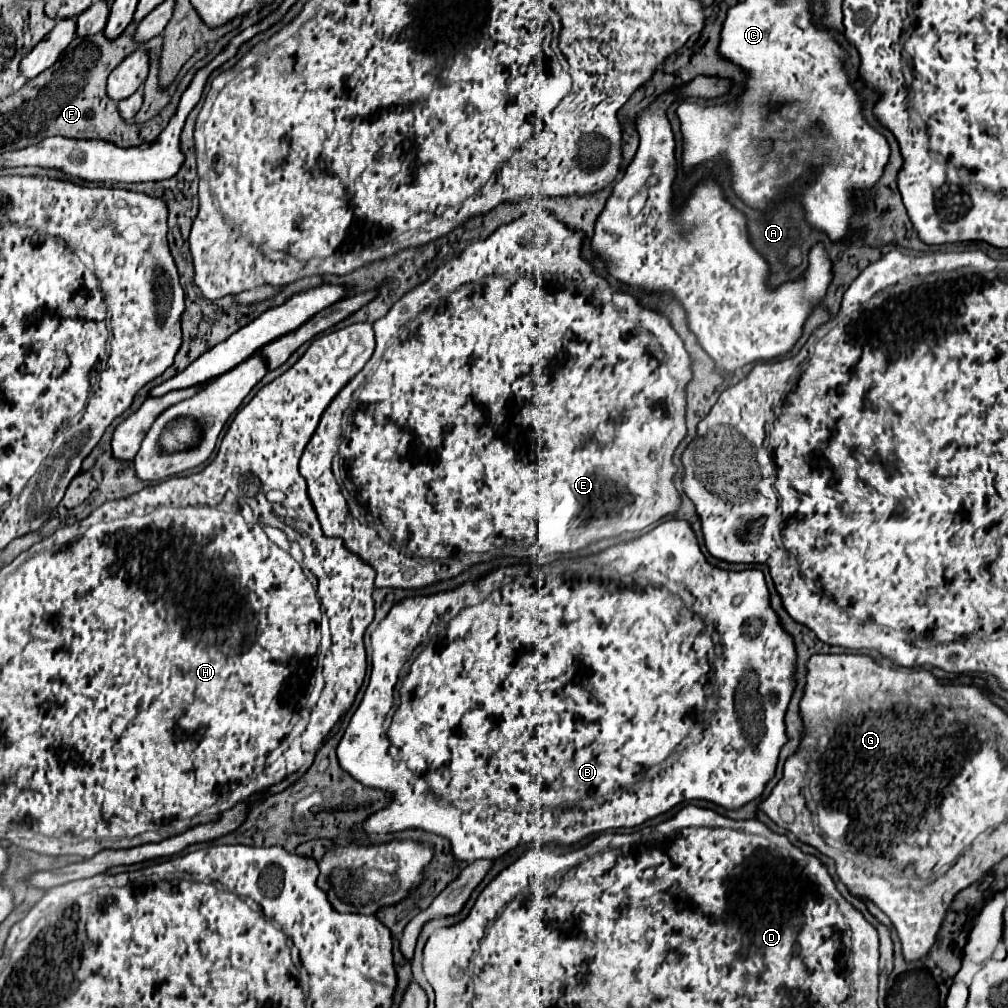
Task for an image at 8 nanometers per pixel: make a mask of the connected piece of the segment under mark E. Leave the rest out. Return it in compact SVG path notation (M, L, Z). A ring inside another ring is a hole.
M537 209L537 211L539 211L539 235L537 235L537 215L535 215L535 211L529 211L529 213L525 213L521 219L515 219L515 221L511 221L509 225L503 225L501 229L497 229L495 233L491 233L487 239L479 239L477 243L471 243L469 247L465 247L465 251L463 251L461 255L457 255L457 257L449 259L447 263L443 263L441 267L437 267L435 273L433 273L427 281L423 281L423 283L419 283L417 287L413 287L411 291L407 291L407 293L387 311L387 315L383 315L381 319L377 319L377 323L373 323L375 341L377 341L375 353L373 353L373 357L369 359L369 363L361 369L361 375L353 377L353 379L349 381L349 385L343 387L343 389L349 389L349 387L359 387L359 389L357 389L355 393L353 393L353 389L351 389L349 393L341 393L341 391L337 393L337 399L333 399L333 403L325 409L325 415L321 417L321 423L319 423L317 431L313 433L311 441L309 441L307 447L305 447L305 453L303 453L301 463L299 463L299 467L301 467L299 471L301 471L301 475L303 475L305 481L307 481L307 495L309 495L309 501L311 501L311 505L313 505L317 517L319 517L319 523L321 523L323 533L325 533L327 537L339 537L339 539L343 539L345 547L347 547L351 553L359 555L367 565L373 565L373 569L375 569L375 573L377 573L377 577L375 577L375 587L377 587L377 589L381 589L381 587L391 587L391 589L421 589L421 587L429 587L429 585L433 585L433 583L437 583L437 581L443 581L443 579L453 579L453 577L457 577L459 573L467 571L467 569L471 567L471 561L473 561L473 565L477 565L477 563L481 563L481 561L491 561L491 559L499 557L501 553L503 553L503 557L509 555L509 545L511 545L510 554L514 555L518 553L514 556L528 557L529 561L527 562L543 566L559 558L569 558L572 554L576 554L580 549L583 549L585 545L589 545L589 543L593 543L605 537L617 536L624 532L641 531L653 525L662 517L677 513L677 509L679 509L679 505L681 505L679 491L677 491L675 485L673 485L673 477L676 473L676 468L672 458L675 449L677 449L677 445L683 441L683 437L685 437L685 433L687 433L685 427L683 427L683 421L681 421L681 419L683 419L681 411L685 409L685 387L687 387L687 383L691 381L691 355L687 353L687 349L685 349L685 345L683 345L683 339L677 335L677 331L671 327L671 323L669 323L669 319L667 319L665 315L659 315L659 313L655 313L655 311L651 311L651 309L641 307L639 301L637 301L633 295L627 295L627 293L619 291L617 287L609 285L603 277L599 277L599 275L595 273L593 265L581 255L581 243L583 243L583 239L581 239L583 233L581 233L581 231L575 231L575 229L567 227L565 223L561 223L561 221L555 219L555 217L553 217L553 221L551 221L551 217L543 213L543 211L547 211L547 209ZM351 393L353 393L355 407L351 409L351 413L349 413L349 417L347 417L347 423L345 423L345 429L343 429L343 439L341 439L341 413L343 413L343 409L345 409L345 403L349 403ZM673 409L677 409L677 413L675 413L675 415L677 415L677 425L675 425L675 427L673 427ZM671 429L673 429L673 439L669 439L669 455L665 455L665 441L667 441ZM337 443L341 443L341 445L339 445L339 459L341 459L341 469L343 469L343 473L341 473L341 485L343 485L343 477L345 477L345 485L347 485L351 497L355 497L355 501L357 501L359 507L363 507L369 515L373 515L375 519L379 519L379 521L383 523L383 527L387 527L389 535L393 535L393 541L391 541L391 543L385 543L385 545L383 545L383 539L377 535L375 529L367 529L367 527L361 527L361 525L357 527L355 519L351 517L351 513L349 513L349 509L347 509L347 503L345 503L345 499L343 499L343 495L341 495L341 489L339 489L339 485L337 485L332 471L332 461L333 457L335 457L335 453L337 453ZM475 553L493 553L493 557L471 557L471 555L475 555Z

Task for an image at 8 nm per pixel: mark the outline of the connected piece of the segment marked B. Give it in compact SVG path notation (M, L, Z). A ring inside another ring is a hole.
M669 519L669 521L663 521L663 523L659 523L659 525L657 525L657 527L655 527L655 529L651 529L651 531L649 531L649 533L647 533L647 535L643 535L643 537L639 537L639 539L635 539L635 541L633 541L633 540L632 540L632 541L629 541L629 542L625 542L625 543L620 543L620 544L617 544L617 545L615 545L615 546L612 546L612 547L610 547L610 548L608 548L608 549L606 549L606 550L605 550L605 551L602 551L602 552L601 552L601 553L598 553L598 554L594 554L594 555L591 555L591 556L589 556L589 557L588 557L588 558L593 558L593 562L592 562L592 563L589 563L589 564L588 564L588 565L585 565L585 566L584 566L584 568L583 568L583 569L579 569L579 565L573 565L573 571L561 571L561 573L549 573L549 575L543 575L543 577L545 577L545 583L543 583L543 585L539 585L539 581L537 581L537 579L535 579L535 577L531 577L531 575L525 575L525 574L526 574L526 573L527 573L527 574L528 574L528 573L529 573L529 566L527 566L527 569L526 569L526 566L522 566L522 565L513 565L513 567L501 567L501 569L497 569L497 571L492 571L492 572L489 572L489 573L488 573L488 574L486 574L486 575L484 575L484 576L483 576L483 577L481 577L481 578L480 578L480 579L478 579L478 580L475 580L475 581L470 581L470 582L466 582L466 583L464 583L464 584L463 584L463 585L461 585L461 587L458 587L458 588L456 588L456 589L453 589L453 590L449 590L449 593L437 593L437 595L431 595L431 597L417 597L417 599L405 599L405 603L397 603L397 604L395 604L395 605L394 605L394 606L393 606L393 607L392 607L392 609L391 609L391 611L389 611L389 613L388 613L388 615L387 615L387 616L386 616L386 617L385 617L385 619L383 619L383 620L382 620L382 621L381 621L381 622L380 622L380 623L379 623L379 625L378 625L378 627L376 627L376 629L375 629L375 630L374 630L374 631L373 631L373 633L372 633L372 635L371 635L371 644L372 644L372 647L373 647L373 653L372 653L372 655L371 655L371 657L372 657L372 671L371 671L371 675L370 675L370 680L369 680L369 684L368 684L368 686L367 686L367 689L366 689L366 691L365 691L365 694L364 694L364 697L363 697L363 699L362 699L362 701L361 701L361 703L360 703L360 705L359 705L359 707L358 707L358 708L357 708L357 710L356 710L356 711L355 711L355 713L354 713L354 715L353 715L353 717L351 717L351 723L349 723L349 725L348 725L348 727L347 727L347 729L346 729L346 730L345 730L345 733L344 733L344 735L343 735L343 737L342 737L342 739L341 739L341 740L340 740L340 741L339 741L339 747L337 747L337 757L339 757L339 763L341 763L341 767L343 767L343 769L345 769L345 771L347 771L347 773L351 773L351 775L353 775L353 777L355 777L355 779L357 779L357 781L361 781L361 783L363 783L363 785L365 785L365 786L366 786L366 787L371 787L371 788L376 788L376 789L379 789L379 790L383 790L383 791L386 791L386 792L388 792L388 793L390 793L390 794L392 794L392 801L391 801L391 802L390 802L390 803L389 803L389 807L387 807L387 809L382 809L382 810L381 810L381 811L378 811L378 812L376 812L376 813L374 813L374 814L373 814L373 815L371 815L371 816L370 816L370 817L369 817L369 818L368 818L368 819L367 819L367 821L365 821L365 825L363 825L363 829L365 829L365 831L367 831L367 833L395 833L395 831L403 831L403 829L423 829L423 831L429 831L429 833L437 833L437 835L443 835L443 837L447 837L447 839L449 839L449 841L451 841L451 849L453 849L453 855L455 855L455 859L457 859L457 861L475 861L475 859L499 859L499 857L501 857L501 855L505 855L505 853L507 853L507 851L511 851L511 849L515 849L515 847L517 847L517 845L523 845L523 843L551 843L551 841L557 841L557 843L565 843L565 845L569 845L569 843L577 843L577 841L581 841L581 839L583 839L583 837L587 837L587 835L591 835L591 833L601 833L601 831L607 831L607 829L621 829L621 827L637 827L637 825L641 825L641 823L645 823L645 821L647 821L647 819L653 819L653 817L657 817L657 815L659 815L659 813L665 813L665 811L669 811L669 809L673 809L673 807L675 807L675 805L679 805L679 803L683 803L683 801L691 801L691 799L705 799L705 801L711 801L711 803L715 803L715 805L721 805L721 807L725 807L725 809L737 809L737 807L742 807L742 806L744 806L744 805L745 805L745 804L747 804L747 803L749 803L749 801L753 801L753 799L757 799L757 797L759 797L759 795L761 795L761 793L763 793L763 787L765 787L765 783L767 783L767 781L769 781L769 779L771 779L771 777L773 777L773 773L775 773L775 767L777 767L777 757L779 757L779 751L781 751L781 747L783 747L783 745L785 745L785 741L787 741L787 735L785 735L785 723L783 723L783 717L785 717L785 709L787 709L787 705L789 705L789 699L791 699L791 695L793 695L793 687L795 687L795 681L793 681L793 673L795 673L795 659L797 659L797 655L795 655L795 645L793 645L793 639L791 639L791 637L789 637L789 635L787 635L787 633L785 633L785 631L783 631L783 627L781 627L781 625L779 625L779 619L777 619L777 615L775 615L775 613L773 613L773 609L771 609L771 607L769 607L769 591L767 591L767 585L765 585L765 577L763 577L763 573L761 573L761 571L759 571L759 569L747 569L747 571L723 571L723 569L715 569L715 567L713 567L713 565L709 565L709 563L707 563L707 561L705 561L705 557L703 557L703 553L701 553L701 549L699 549L699 543L697 543L697 539L695 539L695 533L693 533L693 529L691 529L691 527L689 527L689 523L687 523L687 521L679 521L679 519ZM673 593L675 593L675 594L678 594L678 595L679 595L679 596L680 596L680 598L681 598L681 599L682 599L682 600L691 600L691 599L692 599L692 600L693 600L693 604L692 604L692 607L691 607L691 608L690 608L690 611L689 611L689 609L687 609L687 607L685 607L685 605L683 605L683 601L681 601L681 599L679 599L679 597L677 597L677 595L673 595ZM697 615L700 615L700 616L701 616L701 617L703 617L703 619L704 619L704 621L705 621L705 622L706 622L706 623L707 623L707 624L715 624L715 632L714 632L714 633L713 633L713 634L712 634L712 638L713 638L713 640L714 640L714 642L715 642L715 643L716 643L716 644L715 644L715 645L716 645L716 646L717 646L717 654L716 654L716 658L715 658L715 659L714 659L714 660L711 660L711 659L713 659L713 657L715 657L715 649L713 649L713 641L711 641L711 637L707 637L707 635L705 635L705 623L703 623L703 621L701 621L701 619L699 619L699 617L697 617ZM402 671L403 671L403 685L401 685L401 691L399 691L399 705L397 705L397 711L395 711L395 715L393 715L393 723L391 723L391 727L389 727L389 737L391 737L391 741L393 741L393 745L395 745L395 747L393 747L393 745L391 745L391 743L390 743L390 741L389 741L389 739L385 739L385 735L387 735L387 733L385 733L385 727L383 727L383 723L385 723L385 719L387 719L387 714L388 714L388 712L389 712L389 711L390 711L390 710L391 710L391 709L392 709L392 708L393 708L393 701L394 701L394 699L395 699L395 695L394 695L394 687L395 687L395 685L396 685L396 684L397 684L397 682L398 682L398 681L399 681L399 679L400 679L400 677L401 677L401 672L402 672ZM707 683L708 683L708 685L709 685L709 684L713 684L713 685L715 685L715 695L714 695L714 696L713 696L713 697L711 697L711 698L710 698L710 699L709 699L709 700L708 700L708 702L707 702L707 703L706 703L706 705L705 705L705 701L707 701L707 697L709 697L709 691L711 691L711 689L705 689L705 685L707 685ZM708 706L717 706L717 709L716 709L716 711L715 711L715 715L713 715L713 717L711 717L711 719L709 719L709 725L707 725L707 727L705 727L705 729L703 729L703 737L701 737L701 741L699 741L699 743L697 743L697 745L689 745L689 747L685 747L685 749L681 749L681 751L675 751L675 747L677 747L677 745L679 745L679 743L681 743L681 739L683 739L683 737L685 737L685 735L687 735L687 733L689 733L689 731L691 731L691 729L693 729L693 725L695 725L695 719L697 719L697 713L699 713L699 711L701 711L701 709L703 709L703 707L704 707L704 709L705 709L705 710L706 710L706 709L708 709ZM667 757L669 757L669 759L671 759L671 765L669 765L669 767L665 767L665 769L661 769L661 773L657 773L657 775L653 775L653 779L645 779L645 771L647 771L647 769L649 769L649 767L653 767L653 765L657 765L657 763L663 763L663 761L665 761L665 759L667 759Z

